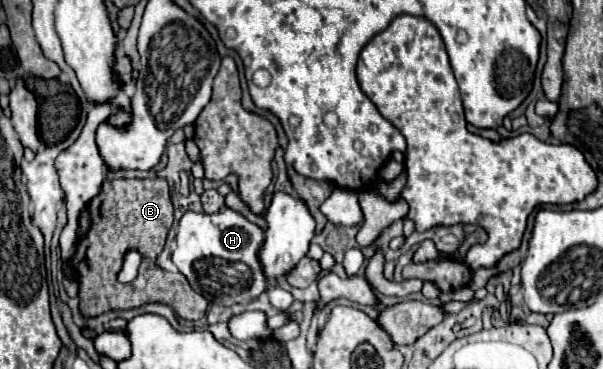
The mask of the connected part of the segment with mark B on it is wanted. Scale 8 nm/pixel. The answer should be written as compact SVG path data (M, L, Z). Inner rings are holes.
M135 179L135 181L105 181L103 183L103 189L101 189L101 195L97 199L93 199L93 207L97 207L97 213L91 213L91 229L89 233L85 235L83 241L79 241L77 245L77 253L75 257L71 259L71 265L77 269L79 273L79 289L81 289L81 311L89 317L95 317L95 315L101 315L109 309L129 309L129 307L139 307L143 303L149 303L149 301L165 301L169 303L175 313L181 317L181 319L189 319L189 321L195 321L195 319L201 319L207 311L207 299L199 293L195 293L189 285L189 281L181 275L181 273L167 273L167 271L161 271L157 265L155 265L155 259L157 255L163 251L165 247L165 237L171 229L171 223L173 223L173 205L171 205L171 195L169 195L169 185L165 179ZM127 251L139 251L141 253L141 267L139 267L139 275L135 281L131 283L119 283L117 281L117 273L123 265L123 259L125 259L125 253Z

